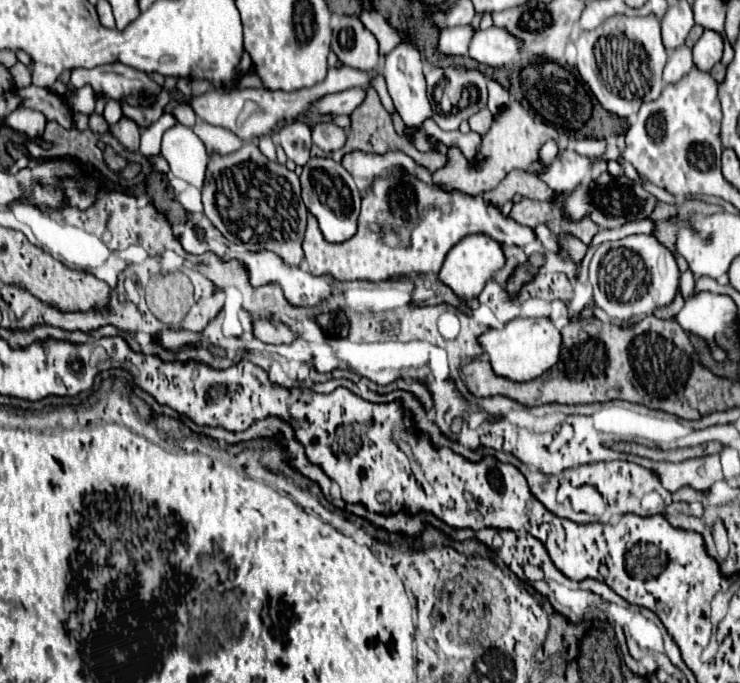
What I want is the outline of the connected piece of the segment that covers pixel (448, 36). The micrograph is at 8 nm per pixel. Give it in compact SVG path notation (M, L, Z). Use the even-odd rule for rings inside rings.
M456 26L440 32L436 50L444 56L464 56L468 52L468 44L474 30L470 26Z

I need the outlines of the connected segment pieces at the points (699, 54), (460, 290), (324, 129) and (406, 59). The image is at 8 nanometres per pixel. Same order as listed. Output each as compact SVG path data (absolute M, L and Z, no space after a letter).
M704 30L704 34L692 48L694 66L702 72L710 72L710 68L722 60L722 50L724 50L724 40L716 32Z
M470 234L466 238L462 238L448 254L446 260L442 264L442 270L438 272L438 280L442 284L446 284L458 298L476 298L484 284L496 274L496 270L500 270L504 266L504 252L500 248L500 244L496 240L492 240L490 236L484 234Z
M332 122L316 124L312 126L312 142L324 152L334 152L346 144L346 132Z
M398 44L392 52L388 52L384 56L384 68L382 68L388 92L394 100L398 114L402 116L406 126L414 126L414 128L422 128L422 120L430 118L430 114L432 114L430 102L428 102L428 96L426 96L426 80L424 80L424 74L422 74L422 64L424 64L424 58L414 46Z

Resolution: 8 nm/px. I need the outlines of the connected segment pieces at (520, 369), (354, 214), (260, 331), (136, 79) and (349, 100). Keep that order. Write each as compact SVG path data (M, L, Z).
M516 318L500 328L492 328L480 334L478 344L490 356L494 374L510 378L514 382L528 382L542 376L558 362L562 338L558 328L548 318Z
M310 158L308 164L302 168L300 182L302 182L302 200L306 208L316 216L320 232L326 238L326 242L340 244L350 240L356 234L362 202L362 196L350 172L330 158Z
M258 318L254 322L254 336L266 344L290 344L294 340L294 334L286 324L266 318Z
M106 64L106 66L94 66L90 70L86 68L74 68L70 74L70 84L74 88L82 88L84 84L90 84L100 98L96 100L96 114L102 114L104 104L108 100L120 100L126 94L134 94L140 90L160 94L160 86L148 78L148 74L142 74L140 70L134 70L130 66Z
M350 88L342 90L338 94L326 94L326 98L320 98L314 106L320 114L352 114L354 108L364 100L364 90L362 88Z

